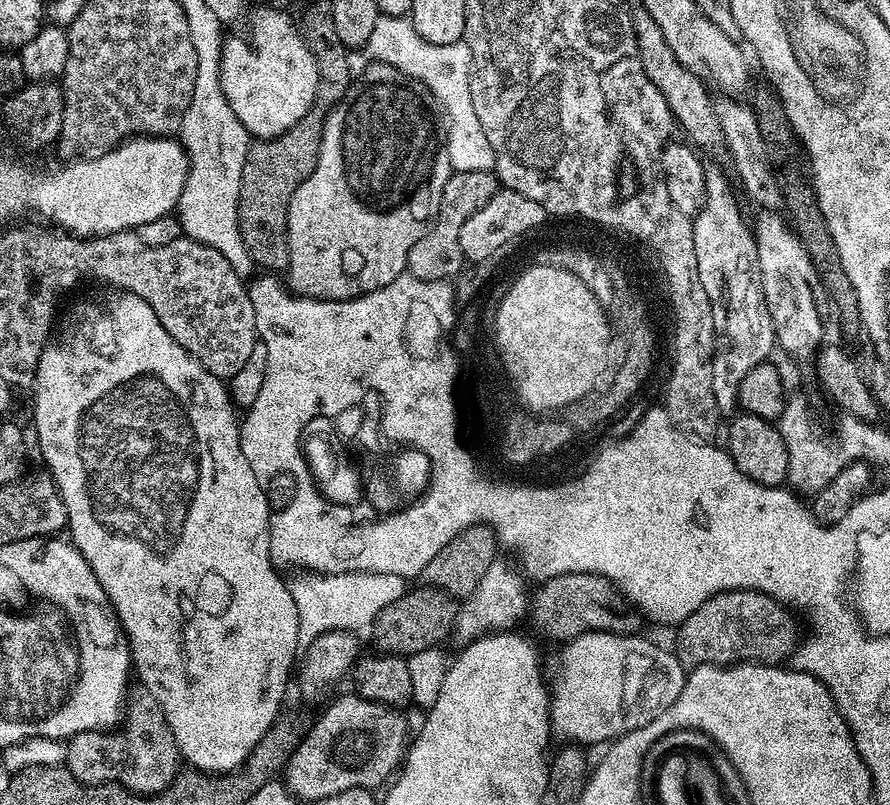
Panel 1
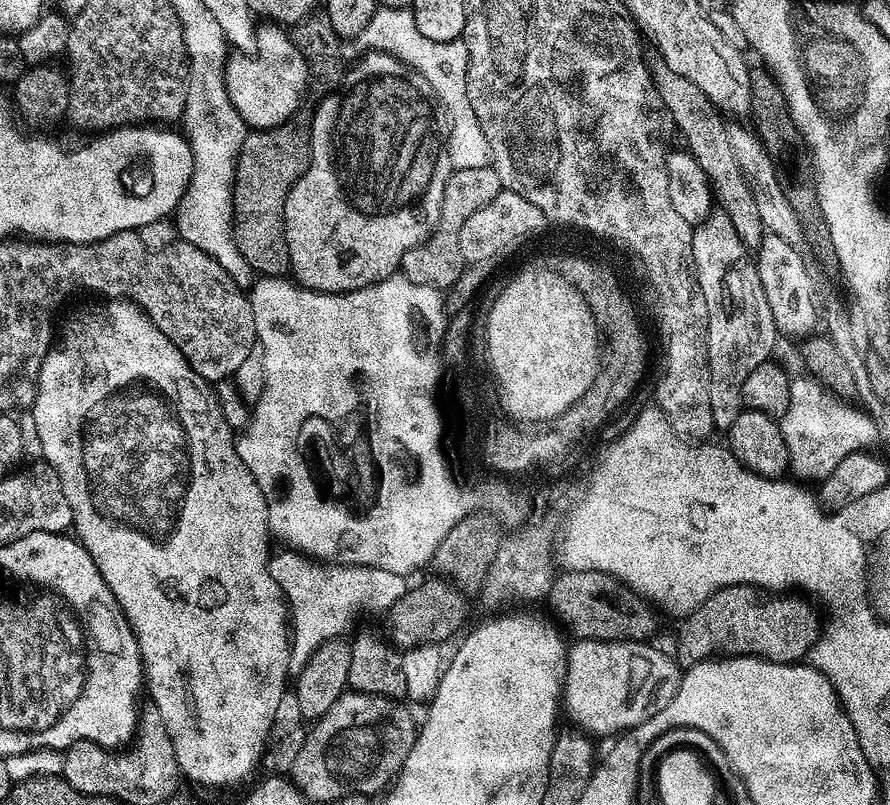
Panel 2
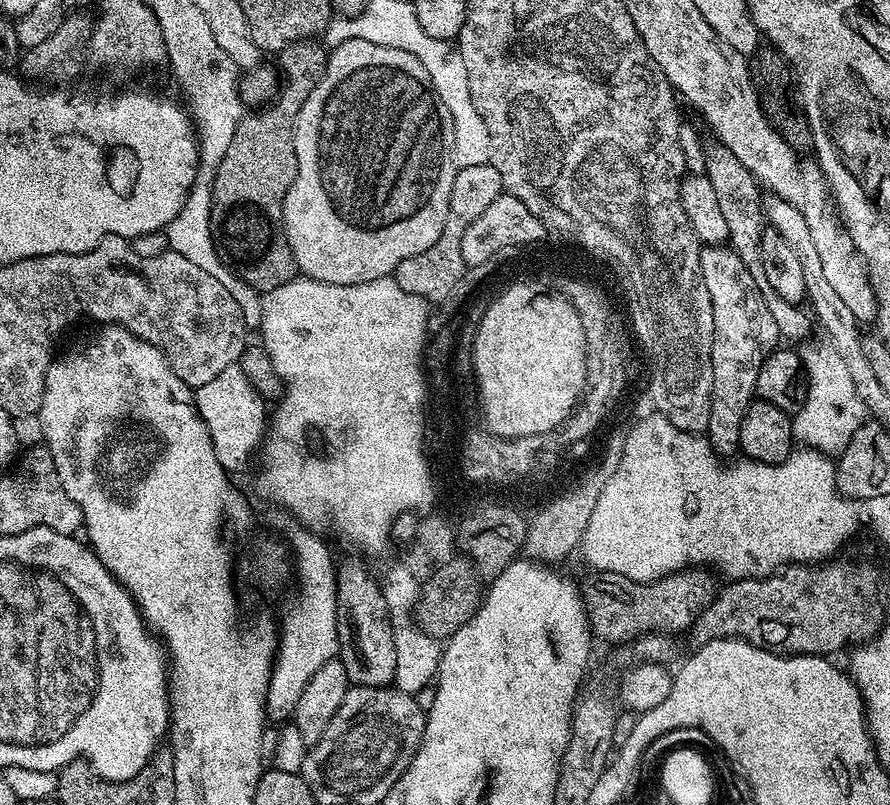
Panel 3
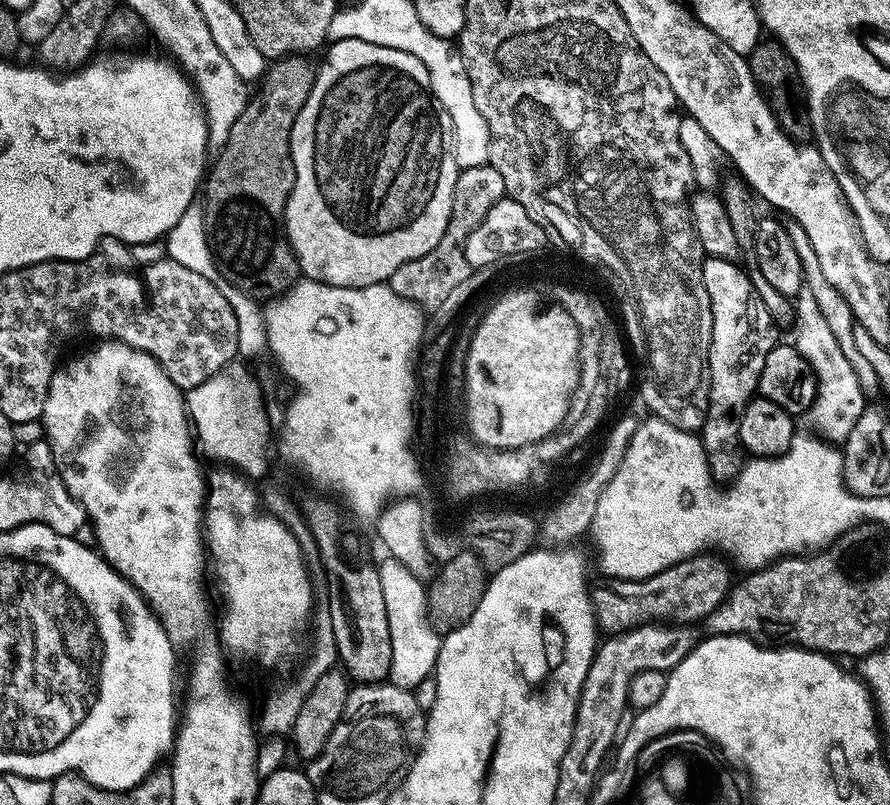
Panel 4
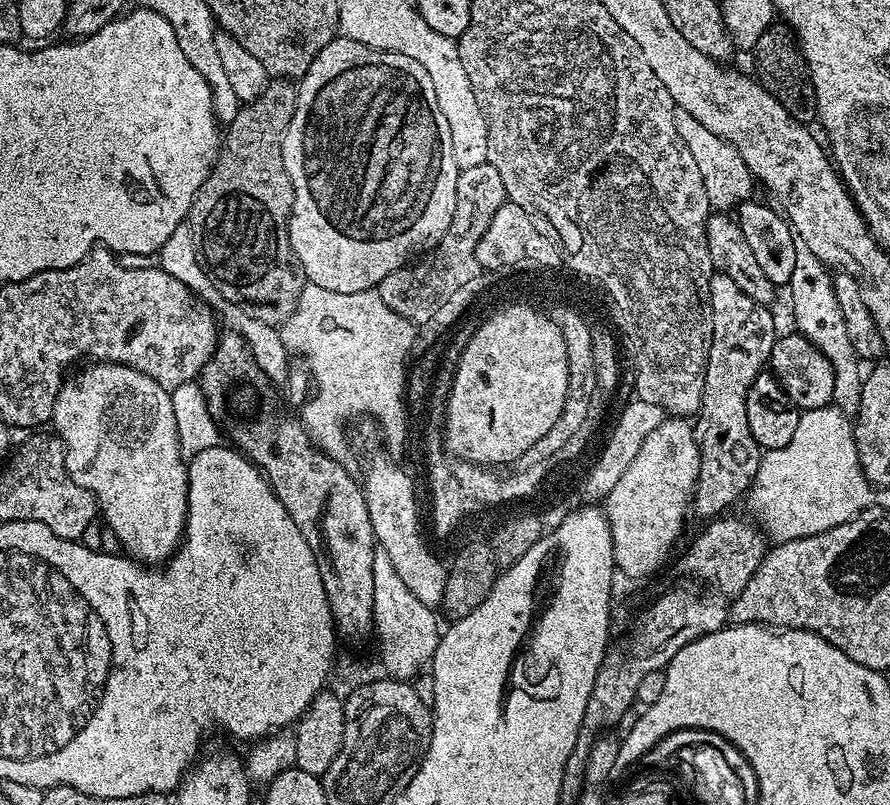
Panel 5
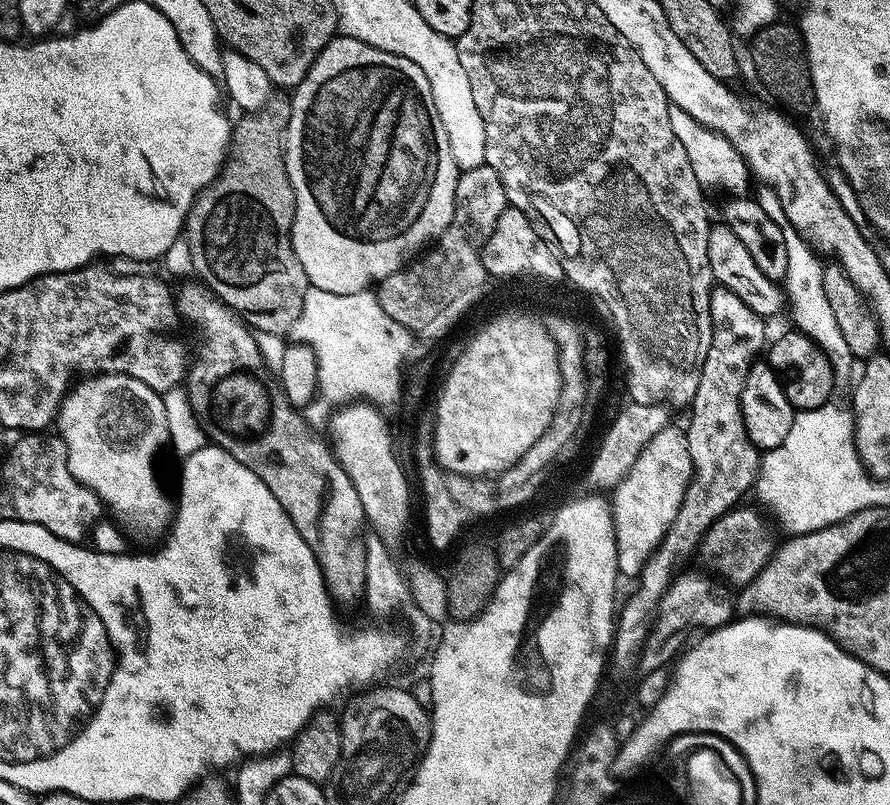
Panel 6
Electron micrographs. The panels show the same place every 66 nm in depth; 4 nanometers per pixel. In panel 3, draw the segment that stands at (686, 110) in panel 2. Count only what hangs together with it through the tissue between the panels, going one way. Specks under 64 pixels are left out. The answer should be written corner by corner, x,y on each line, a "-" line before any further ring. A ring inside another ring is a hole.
719,142
713,145
713,148
709,147
706,152
706,175
714,186
718,207
724,215
730,247
738,254
738,258
742,258
742,266
750,270
750,278
754,278
754,286
758,286
758,294
762,294
766,310
770,310
778,328
784,328
788,336
800,336
800,316
796,316
797,305
786,302
766,279
766,266
760,253
762,234
766,231
762,189
750,174
750,170
746,170
746,166
742,166
742,162
738,162
738,158
734,158
734,154
730,154
728,148

